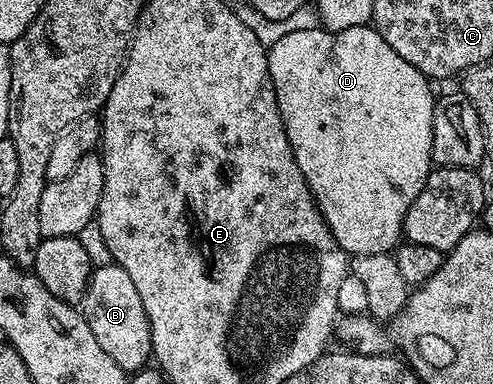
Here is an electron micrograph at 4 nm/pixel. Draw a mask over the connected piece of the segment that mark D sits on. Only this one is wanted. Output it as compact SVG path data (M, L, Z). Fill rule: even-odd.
M320 26L312 28L311 30L299 30L296 28L291 34L279 38L279 42L268 45L267 51L269 53L269 73L271 74L271 82L275 86L275 98L279 106L279 114L283 118L283 126L287 130L287 142L291 142L291 150L295 154L295 162L299 162L299 170L303 174L307 186L313 192L313 200L317 204L317 209L323 214L323 218L327 222L327 226L331 230L335 242L339 242L341 249L350 257L362 256L363 254L392 253L394 249L402 243L407 210L411 206L411 202L415 202L415 198L419 198L419 190L423 190L425 179L428 178L431 169L434 167L431 138L433 137L433 102L435 99L435 92L429 89L429 85L431 85L430 81L423 73L417 70L415 66L411 66L410 62L401 58L399 54L395 54L395 50L391 50L391 46L387 46L387 42L377 33L377 29L372 26L351 26L351 30L339 30L338 32L326 32L325 29Z

